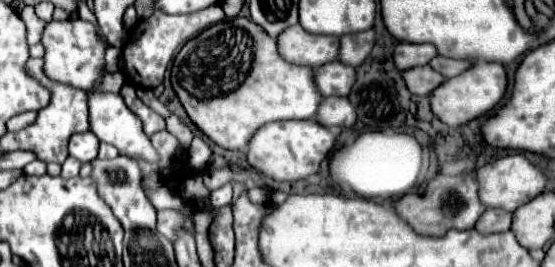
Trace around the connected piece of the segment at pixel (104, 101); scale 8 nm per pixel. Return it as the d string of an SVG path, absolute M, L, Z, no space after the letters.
M106 67L100 71L100 77L94 81L94 85L88 89L88 109L90 109L90 131L104 143L114 145L120 155L128 155L128 157L142 157L148 161L156 161L156 151L148 139L148 135L142 131L142 121L126 107L124 99L120 97L120 93L108 93L108 91L100 91L100 83L106 75Z

